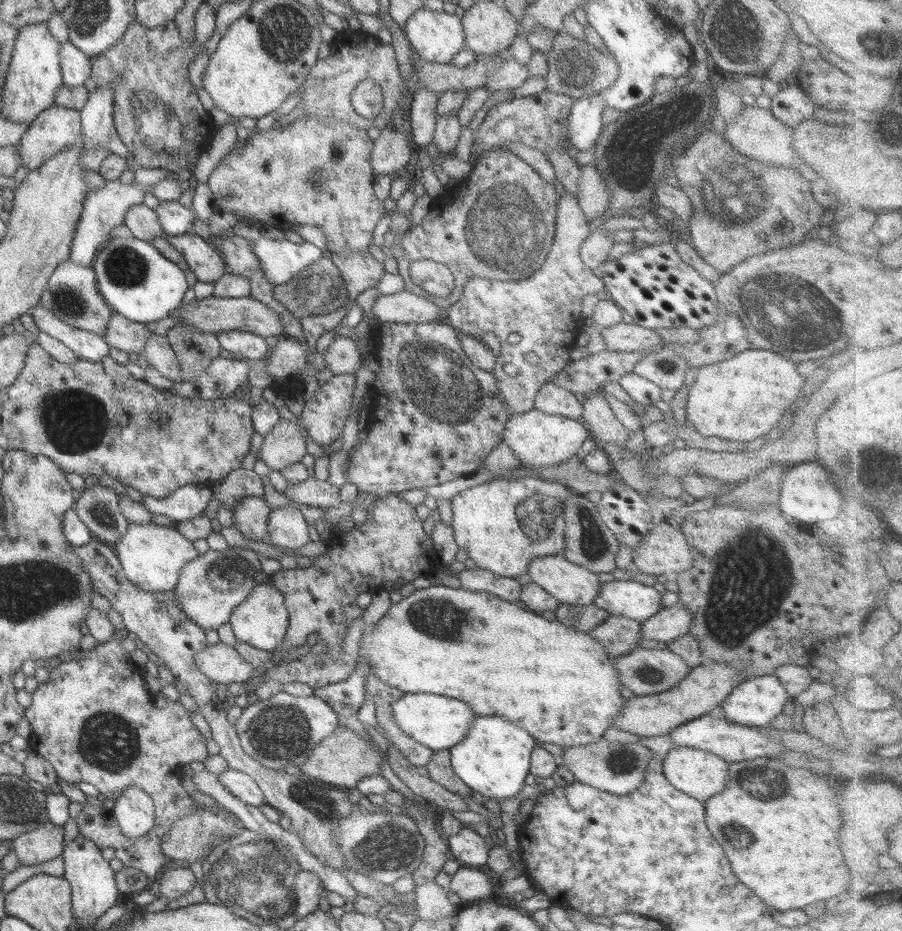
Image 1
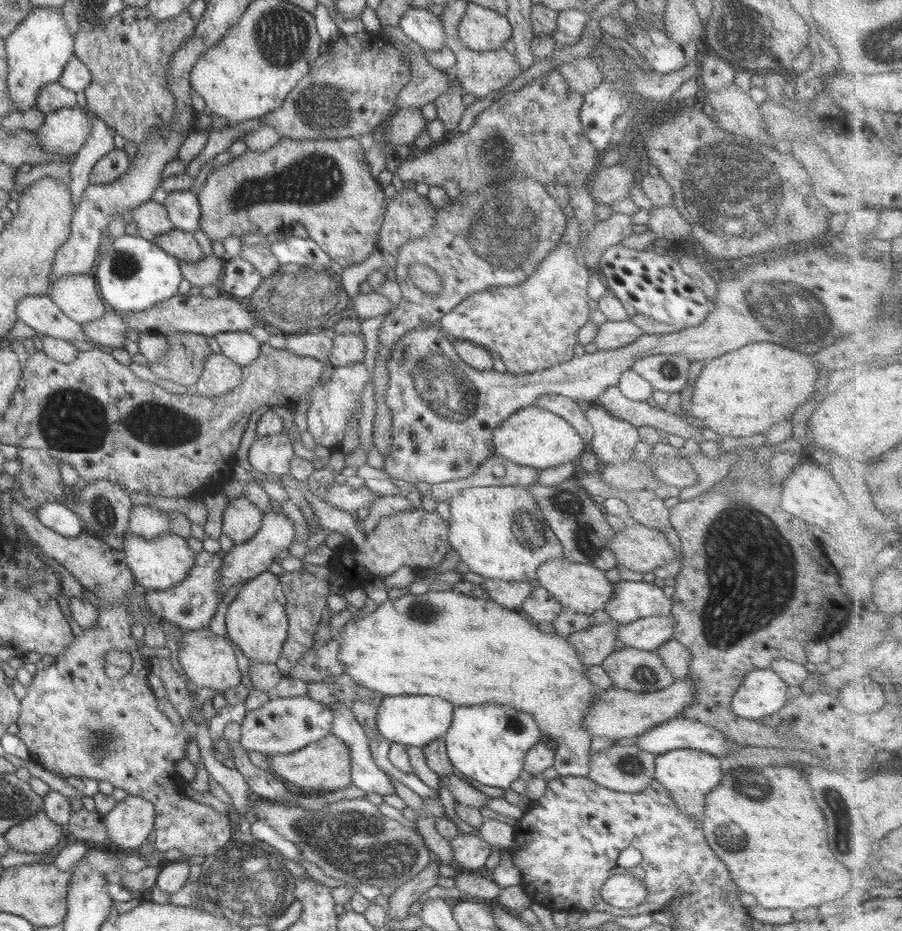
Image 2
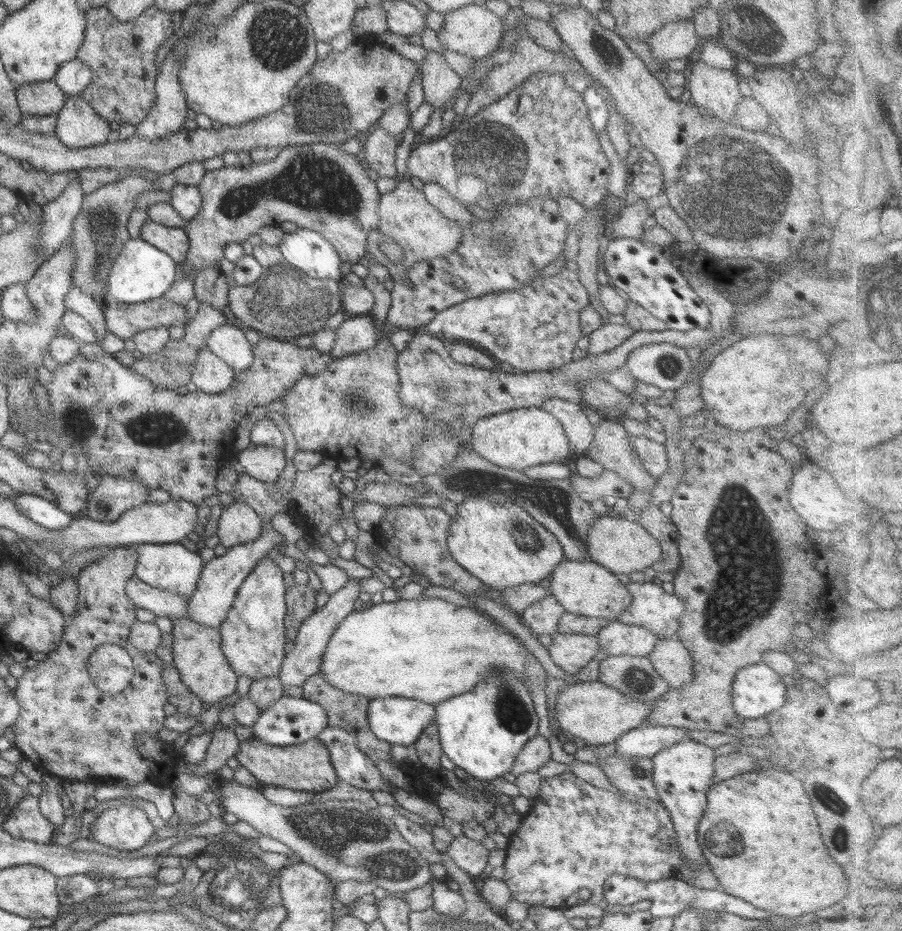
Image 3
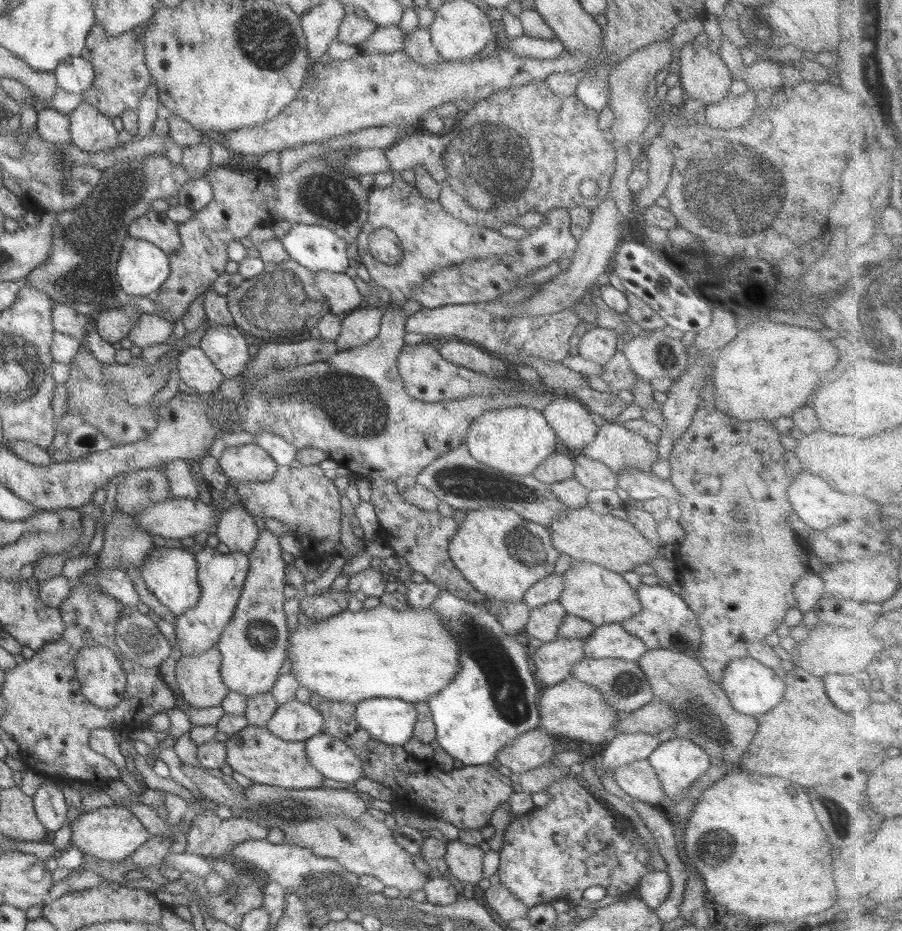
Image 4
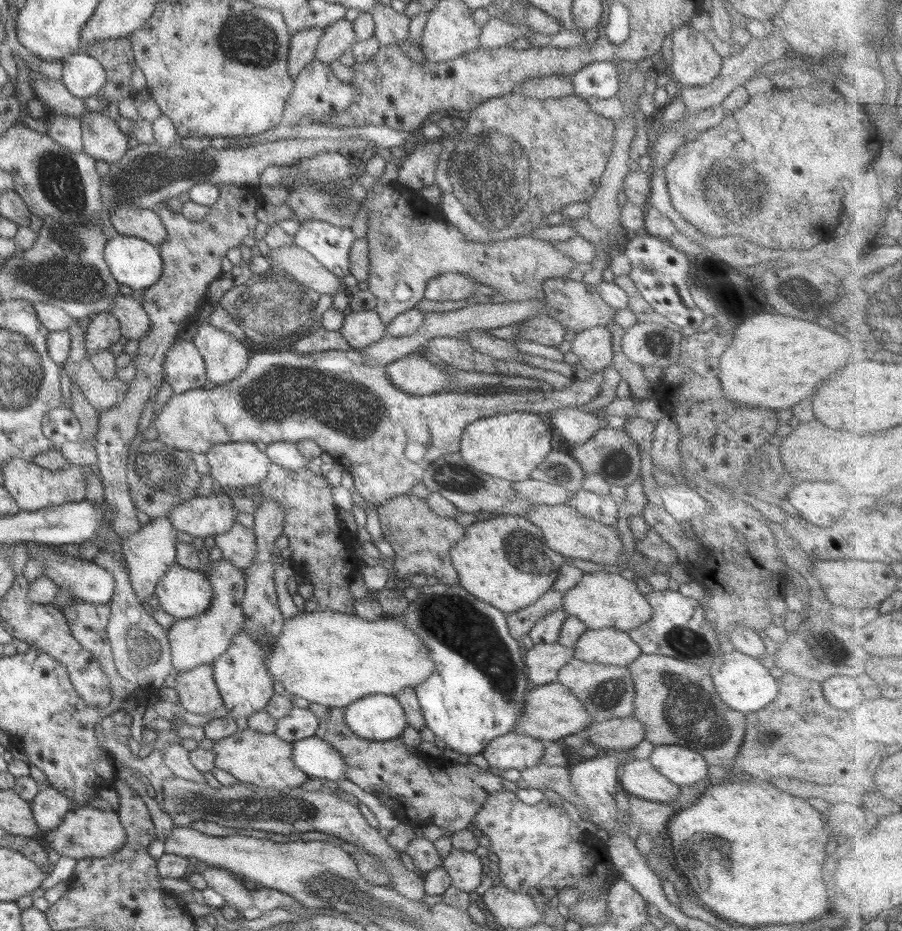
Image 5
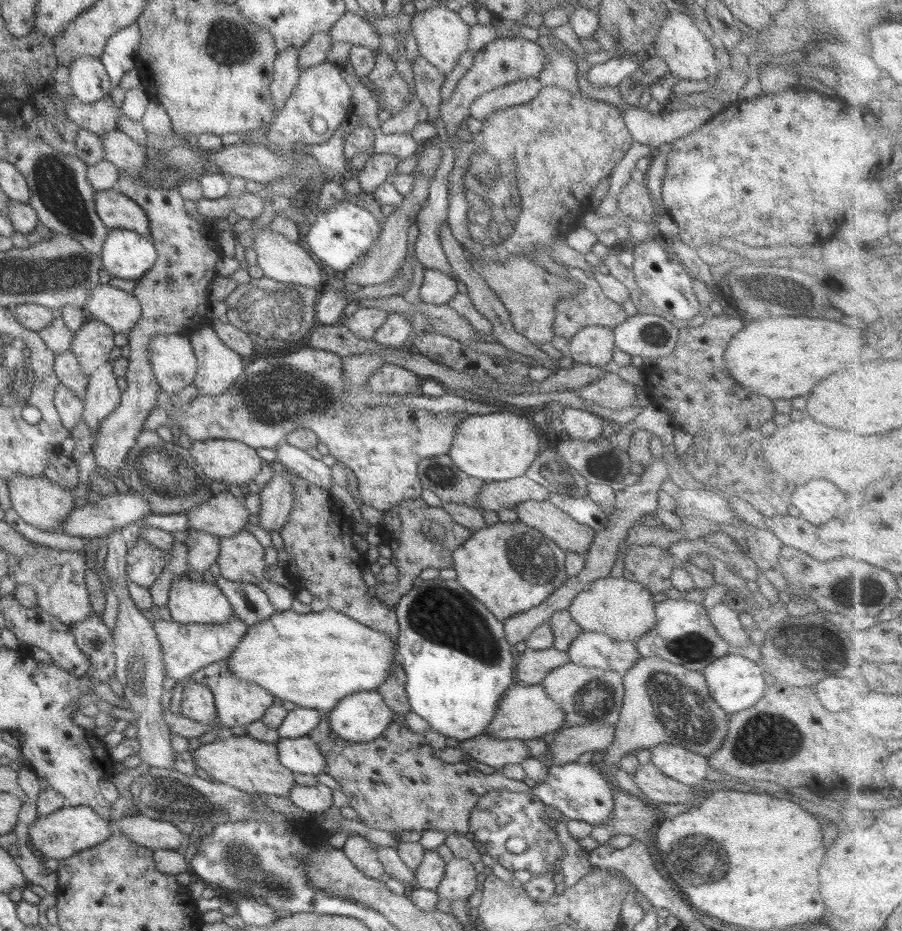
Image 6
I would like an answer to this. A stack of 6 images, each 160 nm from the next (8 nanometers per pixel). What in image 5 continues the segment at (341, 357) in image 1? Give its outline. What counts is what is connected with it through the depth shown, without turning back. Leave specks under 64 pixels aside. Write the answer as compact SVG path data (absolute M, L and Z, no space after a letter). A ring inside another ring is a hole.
M354 310L347 311L339 331L356 352L382 339L386 335L385 327L375 310Z

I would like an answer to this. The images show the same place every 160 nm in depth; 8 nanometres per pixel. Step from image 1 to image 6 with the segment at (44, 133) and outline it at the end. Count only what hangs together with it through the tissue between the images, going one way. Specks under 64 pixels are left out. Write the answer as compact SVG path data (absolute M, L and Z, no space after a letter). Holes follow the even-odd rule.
M115 129L105 132L100 138L104 145L103 160L111 162L121 171L133 174L145 165L147 147L130 138L124 131Z

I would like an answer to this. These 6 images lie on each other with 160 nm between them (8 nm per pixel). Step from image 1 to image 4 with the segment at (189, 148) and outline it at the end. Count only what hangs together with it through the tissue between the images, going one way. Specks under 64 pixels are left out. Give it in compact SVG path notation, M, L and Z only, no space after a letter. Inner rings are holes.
M150 21L116 37L109 36L100 25L94 24L80 53L82 58L92 63L95 70L93 86L82 94L83 102L111 119L129 110L138 114L144 92L151 86L151 73L144 58L144 32L148 24Z

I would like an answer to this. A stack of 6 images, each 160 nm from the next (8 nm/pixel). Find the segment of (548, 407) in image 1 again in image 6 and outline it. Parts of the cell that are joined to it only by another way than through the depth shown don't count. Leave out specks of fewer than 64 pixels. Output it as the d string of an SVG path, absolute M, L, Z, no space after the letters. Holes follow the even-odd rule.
M565 408L561 413L564 432L570 438L582 441L603 440L604 419L598 412Z

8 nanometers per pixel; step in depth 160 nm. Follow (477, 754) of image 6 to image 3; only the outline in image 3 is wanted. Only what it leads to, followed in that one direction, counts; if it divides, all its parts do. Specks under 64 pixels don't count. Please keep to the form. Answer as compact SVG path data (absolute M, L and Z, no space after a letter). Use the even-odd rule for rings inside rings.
M542 735L533 736L516 756L510 773L518 776L527 772L538 772L538 769L552 758L548 739Z

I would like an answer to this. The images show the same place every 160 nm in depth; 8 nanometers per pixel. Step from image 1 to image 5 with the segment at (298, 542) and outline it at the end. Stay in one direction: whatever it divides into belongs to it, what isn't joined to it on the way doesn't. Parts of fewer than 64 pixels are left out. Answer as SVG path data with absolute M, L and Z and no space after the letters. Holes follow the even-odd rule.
M176 541L175 562L183 568L201 572L212 586L213 601L211 608L194 618L175 619L174 624L167 629L167 637L171 648L171 663L180 672L192 670L203 664L211 664L228 650L232 639L244 626L244 613L241 605L245 589L245 572L236 569L225 558L211 563L207 553L200 553L192 543Z

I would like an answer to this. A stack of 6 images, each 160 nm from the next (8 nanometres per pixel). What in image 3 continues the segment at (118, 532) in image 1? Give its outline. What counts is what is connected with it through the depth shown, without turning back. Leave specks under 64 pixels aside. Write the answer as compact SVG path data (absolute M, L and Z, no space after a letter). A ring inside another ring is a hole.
M102 476L99 478L99 484L96 488L88 490L88 494L84 499L84 515L98 522L116 522L126 510L135 508L136 506L147 503L148 492L151 488L124 478L116 478L110 476Z

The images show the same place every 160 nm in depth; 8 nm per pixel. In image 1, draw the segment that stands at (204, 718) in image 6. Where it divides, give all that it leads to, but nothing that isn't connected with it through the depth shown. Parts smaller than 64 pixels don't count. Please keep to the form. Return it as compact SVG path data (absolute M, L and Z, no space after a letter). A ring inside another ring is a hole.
M220 641L206 645L193 658L193 663L202 674L218 684L246 683L257 675L249 662L234 648Z

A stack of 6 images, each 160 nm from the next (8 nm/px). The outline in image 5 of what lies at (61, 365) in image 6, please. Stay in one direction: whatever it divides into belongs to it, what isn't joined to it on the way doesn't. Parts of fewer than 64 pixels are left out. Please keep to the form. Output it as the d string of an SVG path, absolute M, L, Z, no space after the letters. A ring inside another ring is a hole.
M88 358L80 362L67 360L62 367L71 378L72 384L80 388L88 404L98 413L116 406L129 389L129 384L117 379L116 373L110 380L102 378Z

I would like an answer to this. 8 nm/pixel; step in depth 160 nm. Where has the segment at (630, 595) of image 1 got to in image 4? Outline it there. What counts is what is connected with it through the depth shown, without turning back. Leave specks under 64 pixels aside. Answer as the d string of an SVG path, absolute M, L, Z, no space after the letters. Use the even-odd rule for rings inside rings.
M642 584L636 588L642 603L642 612L625 620L622 626L636 638L639 638L650 650L667 648L695 658L701 645L702 629L696 614L678 593L674 593L668 585L647 586Z

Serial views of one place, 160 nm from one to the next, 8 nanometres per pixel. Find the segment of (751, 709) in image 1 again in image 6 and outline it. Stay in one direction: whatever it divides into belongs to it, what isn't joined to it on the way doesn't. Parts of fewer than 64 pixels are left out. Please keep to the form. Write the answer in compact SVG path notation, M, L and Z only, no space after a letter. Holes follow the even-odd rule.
M736 651L722 658L717 658L714 662L704 667L701 670L701 674L705 676L709 693L712 695L713 700L728 714L734 714L734 712L740 712L740 710L746 710L746 708L754 706L768 689L768 685L764 682L764 672L760 665L742 657Z

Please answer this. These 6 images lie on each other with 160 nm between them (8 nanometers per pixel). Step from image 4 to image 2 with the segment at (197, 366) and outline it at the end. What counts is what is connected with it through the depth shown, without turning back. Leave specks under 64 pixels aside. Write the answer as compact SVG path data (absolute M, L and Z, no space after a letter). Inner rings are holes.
M212 353L203 364L202 374L193 391L205 397L220 397L236 388L242 378L242 366L222 353Z

